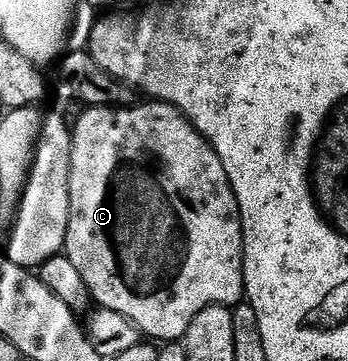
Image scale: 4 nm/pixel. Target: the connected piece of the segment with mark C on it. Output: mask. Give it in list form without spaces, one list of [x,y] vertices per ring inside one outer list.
[[[143,100],[135,104],[119,106],[84,106],[77,116],[76,123],[70,126],[72,143],[70,144],[70,160],[68,161],[68,219],[66,220],[66,236],[62,247],[63,254],[70,264],[78,268],[78,276],[86,284],[91,301],[97,307],[113,309],[121,313],[137,327],[141,335],[149,339],[180,340],[186,332],[186,324],[202,312],[207,306],[233,307],[244,298],[244,269],[242,268],[242,224],[238,212],[238,200],[234,196],[234,188],[230,188],[230,180],[226,176],[226,168],[222,168],[222,160],[218,160],[218,152],[192,127],[187,116],[170,102],[159,100]]]

